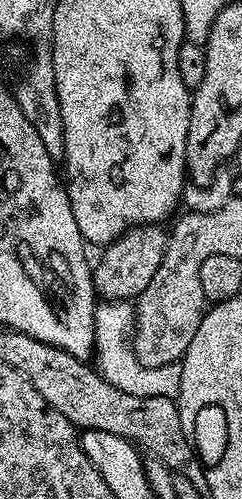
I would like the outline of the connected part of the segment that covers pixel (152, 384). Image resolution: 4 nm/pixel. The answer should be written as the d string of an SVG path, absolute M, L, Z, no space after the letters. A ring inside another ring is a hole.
M107 300L98 303L95 310L95 367L101 377L111 386L123 390L127 394L135 394L139 398L177 397L181 392L180 363L148 368L140 364L131 343L135 308L127 300ZM97 360L97 361L96 361Z

